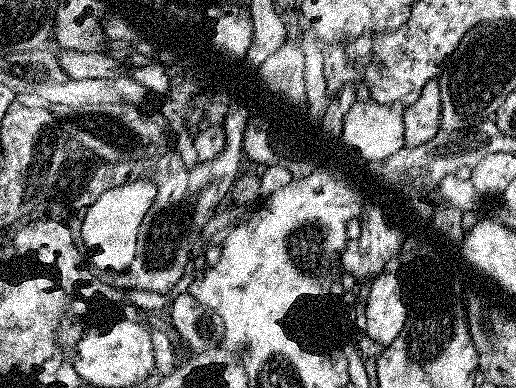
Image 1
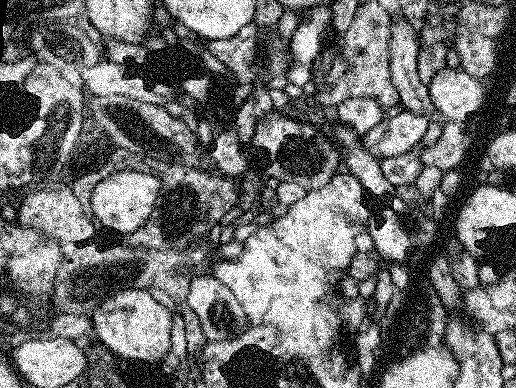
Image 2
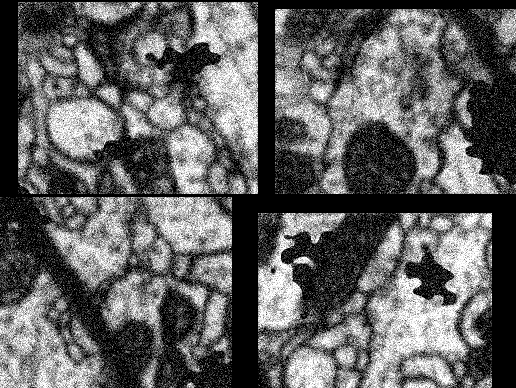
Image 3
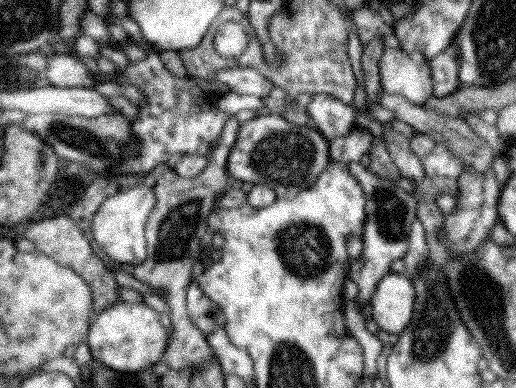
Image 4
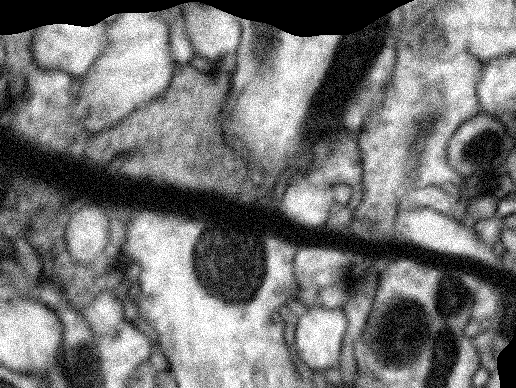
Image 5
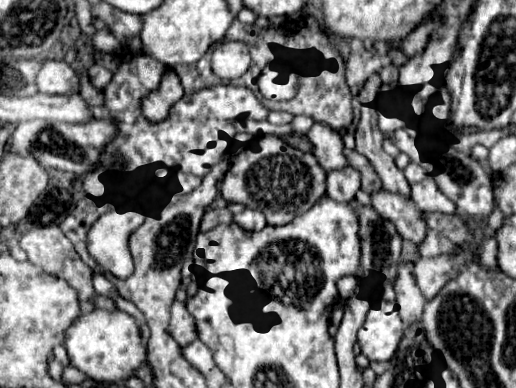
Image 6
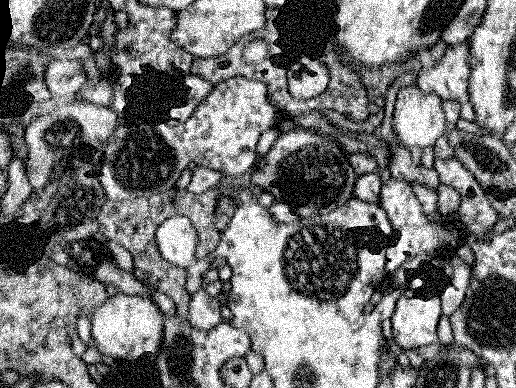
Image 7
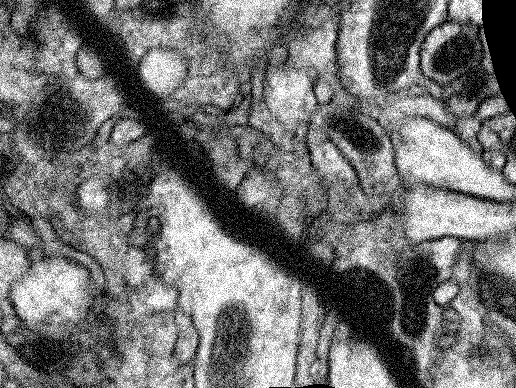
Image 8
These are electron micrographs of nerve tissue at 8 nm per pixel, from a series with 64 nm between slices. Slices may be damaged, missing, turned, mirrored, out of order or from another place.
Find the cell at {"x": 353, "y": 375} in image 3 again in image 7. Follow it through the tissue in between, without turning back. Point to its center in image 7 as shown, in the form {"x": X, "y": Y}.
{"x": 443, "y": 150}

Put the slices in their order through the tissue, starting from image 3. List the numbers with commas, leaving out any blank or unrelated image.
3, 5, 7, 8, 6, 4, 1, 2

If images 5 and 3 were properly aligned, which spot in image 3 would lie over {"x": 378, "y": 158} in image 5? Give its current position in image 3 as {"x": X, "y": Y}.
{"x": 388, "y": 321}

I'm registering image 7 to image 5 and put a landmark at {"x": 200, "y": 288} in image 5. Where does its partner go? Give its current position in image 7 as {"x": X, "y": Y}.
{"x": 291, "y": 292}

